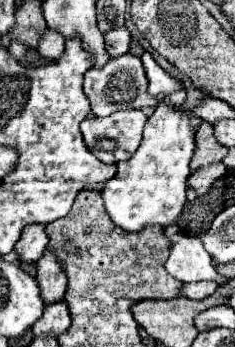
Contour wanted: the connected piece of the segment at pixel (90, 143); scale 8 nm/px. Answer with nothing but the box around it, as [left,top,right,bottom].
[80,108,148,164]

